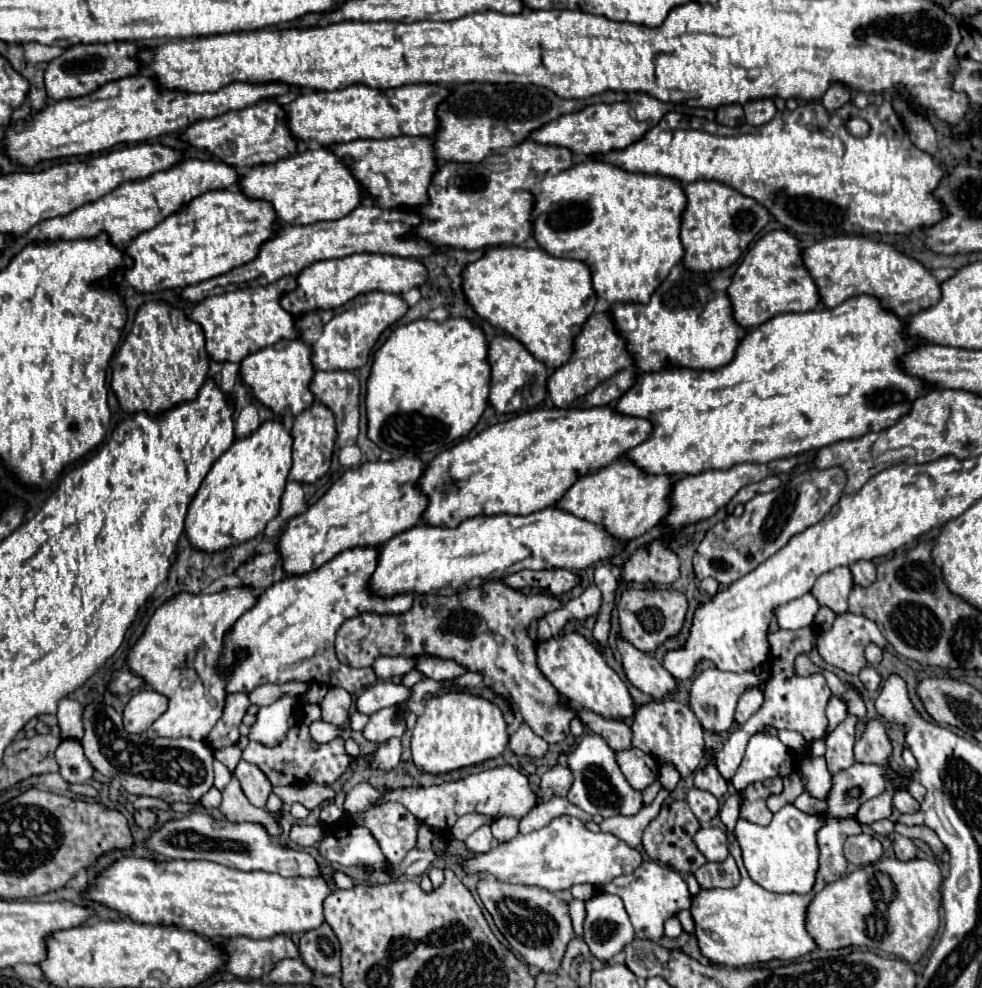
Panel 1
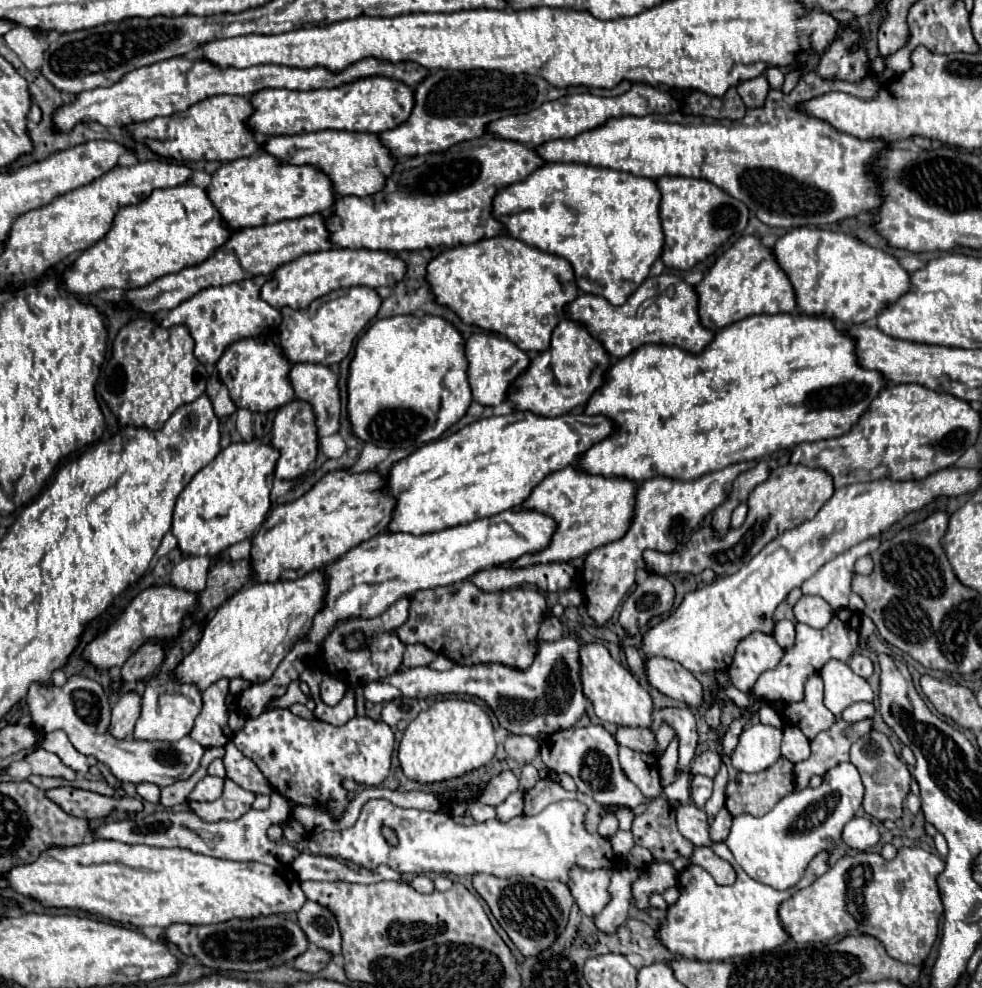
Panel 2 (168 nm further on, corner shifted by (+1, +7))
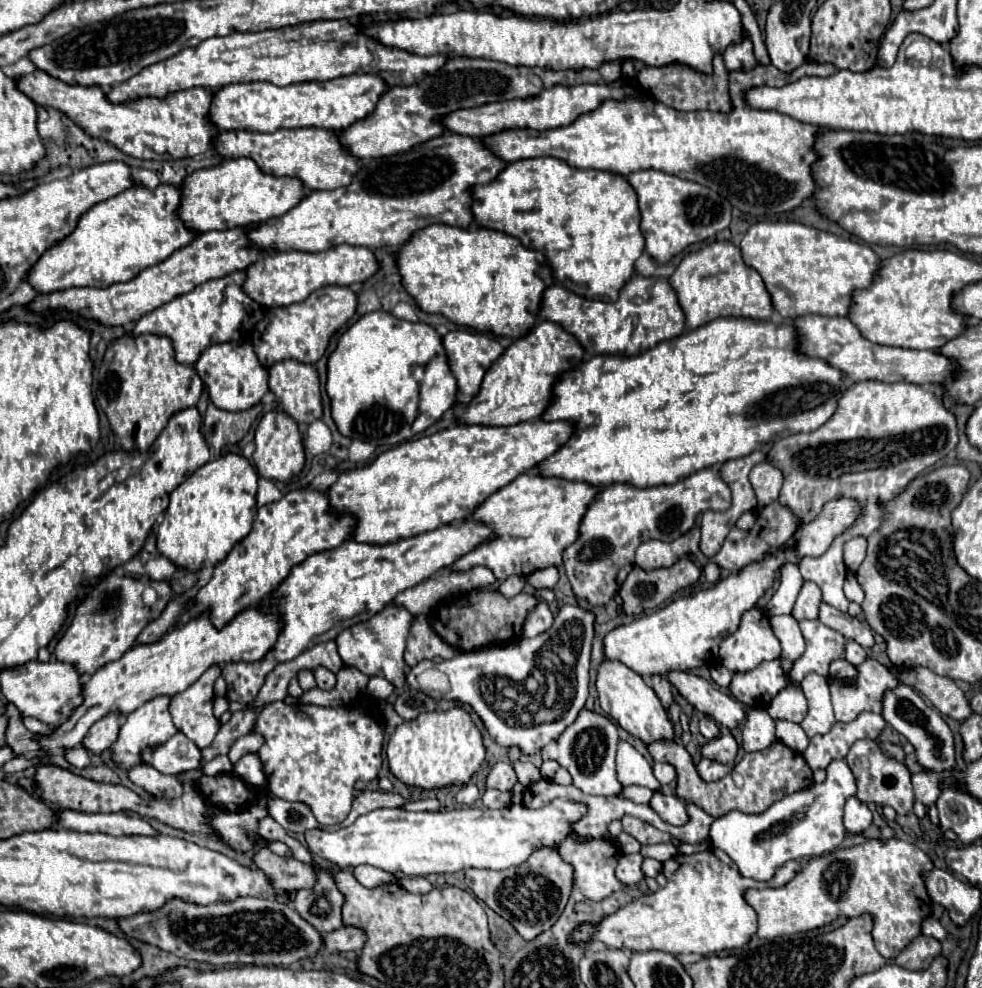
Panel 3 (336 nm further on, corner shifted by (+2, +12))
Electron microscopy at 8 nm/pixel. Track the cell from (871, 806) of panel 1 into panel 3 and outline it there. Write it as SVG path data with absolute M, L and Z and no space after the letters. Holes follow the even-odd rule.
M859 739L847 753L847 763L857 779L857 799L863 803L875 803L877 807L893 807L899 815L907 815L913 809L913 787L911 773L895 757L881 751L877 741Z

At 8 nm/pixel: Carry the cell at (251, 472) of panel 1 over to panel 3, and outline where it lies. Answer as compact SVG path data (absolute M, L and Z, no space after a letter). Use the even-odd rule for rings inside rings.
M225 453L199 467L169 497L165 521L157 531L157 549L177 567L199 571L223 561L233 545L241 541L257 515L259 473L239 453Z

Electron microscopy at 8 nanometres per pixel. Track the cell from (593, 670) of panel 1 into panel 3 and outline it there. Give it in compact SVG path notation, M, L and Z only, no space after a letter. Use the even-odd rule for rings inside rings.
M603 659L601 665L597 667L595 685L597 685L601 709L611 719L615 719L627 733L631 733L633 737L639 737L643 743L649 743L655 739L673 739L673 725L669 721L669 715L665 713L655 691L641 679L639 673L635 673L621 661Z

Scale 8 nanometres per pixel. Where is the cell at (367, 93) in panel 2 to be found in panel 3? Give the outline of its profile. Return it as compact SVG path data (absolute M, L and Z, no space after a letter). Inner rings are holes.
M371 73L363 75L347 75L347 77L337 77L333 81L325 83L293 83L287 87L277 87L273 83L237 83L237 85L227 85L213 97L213 109L211 117L213 123L221 131L259 131L259 133L273 133L277 129L293 129L293 127L323 127L331 131L341 131L347 129L349 125L365 119L373 109L377 107L377 101L389 91L389 85Z

